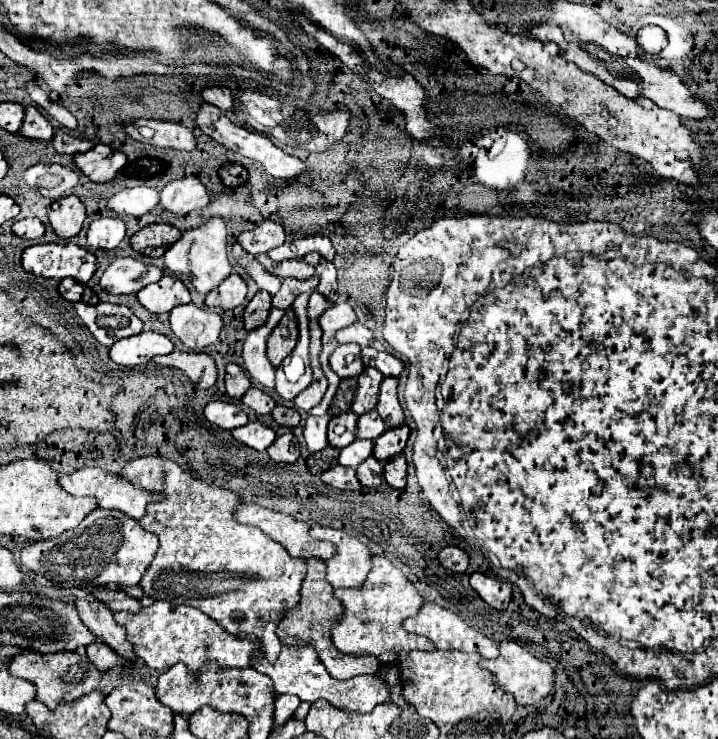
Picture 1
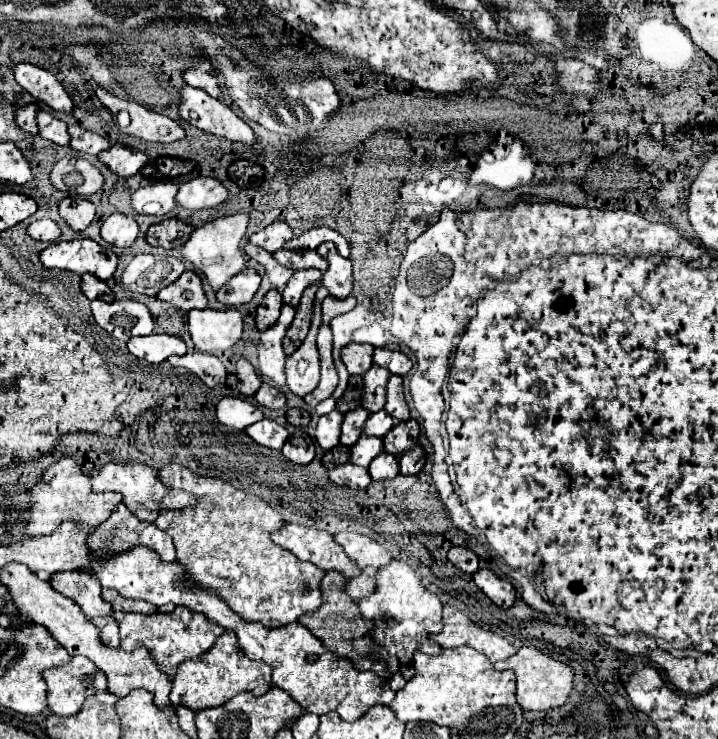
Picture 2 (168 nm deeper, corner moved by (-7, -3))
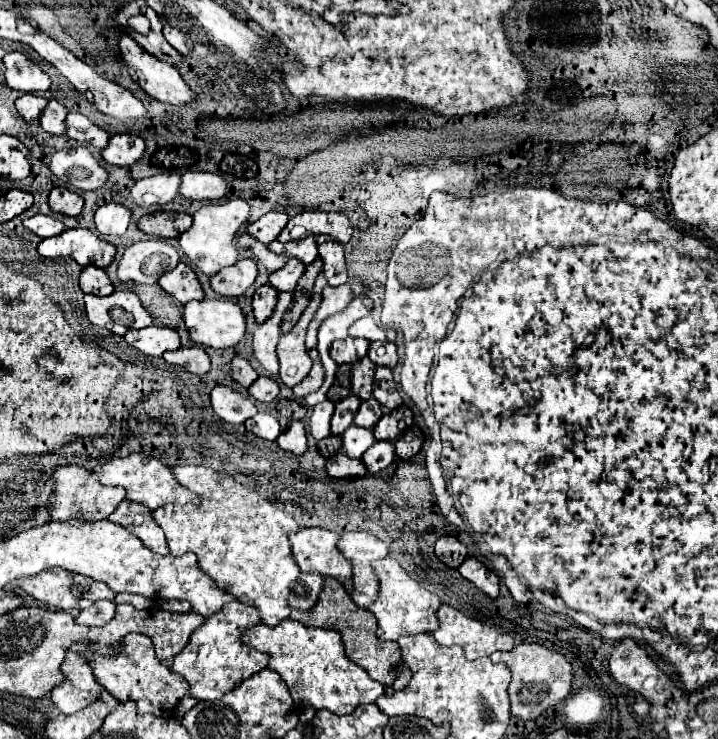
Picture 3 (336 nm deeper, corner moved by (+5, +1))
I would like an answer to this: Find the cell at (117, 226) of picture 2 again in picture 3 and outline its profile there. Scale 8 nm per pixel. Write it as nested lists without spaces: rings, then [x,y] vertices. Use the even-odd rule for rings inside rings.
[[[104,204],[96,210],[94,220],[96,220],[96,228],[102,236],[122,236],[128,228],[130,222],[130,208],[126,208],[124,204]]]

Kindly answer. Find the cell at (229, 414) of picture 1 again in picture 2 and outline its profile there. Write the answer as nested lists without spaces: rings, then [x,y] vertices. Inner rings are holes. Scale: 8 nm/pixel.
[[[222,398],[216,404],[216,418],[236,430],[244,430],[254,422],[262,420],[262,410],[256,404],[250,404],[242,398]]]

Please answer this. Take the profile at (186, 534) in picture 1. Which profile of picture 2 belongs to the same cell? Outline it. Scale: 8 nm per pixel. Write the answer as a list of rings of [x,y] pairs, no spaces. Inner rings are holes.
[[[180,464],[162,466],[158,470],[158,480],[166,486],[182,488],[196,494],[196,506],[188,506],[184,510],[162,510],[154,522],[174,540],[176,562],[184,566],[180,584],[204,588],[220,596],[238,616],[242,616],[244,622],[260,622],[266,628],[286,626],[290,622],[296,622],[304,612],[314,612],[320,608],[320,580],[324,576],[324,570],[316,568],[310,562],[300,562],[292,552],[280,548],[270,540],[270,534],[284,524],[284,520],[272,506],[268,506],[258,496],[246,494],[220,478],[198,476]]]

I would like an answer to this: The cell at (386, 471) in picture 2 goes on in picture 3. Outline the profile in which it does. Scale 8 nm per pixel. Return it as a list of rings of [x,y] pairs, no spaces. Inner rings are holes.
[[[376,442],[376,444],[372,444],[372,448],[368,448],[368,452],[364,452],[364,456],[362,456],[362,462],[366,464],[366,468],[368,468],[370,474],[388,468],[394,460],[396,460],[394,442]]]

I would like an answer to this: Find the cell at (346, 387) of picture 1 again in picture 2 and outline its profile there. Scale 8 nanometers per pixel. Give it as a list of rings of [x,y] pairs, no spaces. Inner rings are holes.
[[[350,376],[350,384],[348,384],[344,396],[338,400],[336,410],[346,414],[346,412],[358,408],[360,400],[362,400],[362,376]]]

